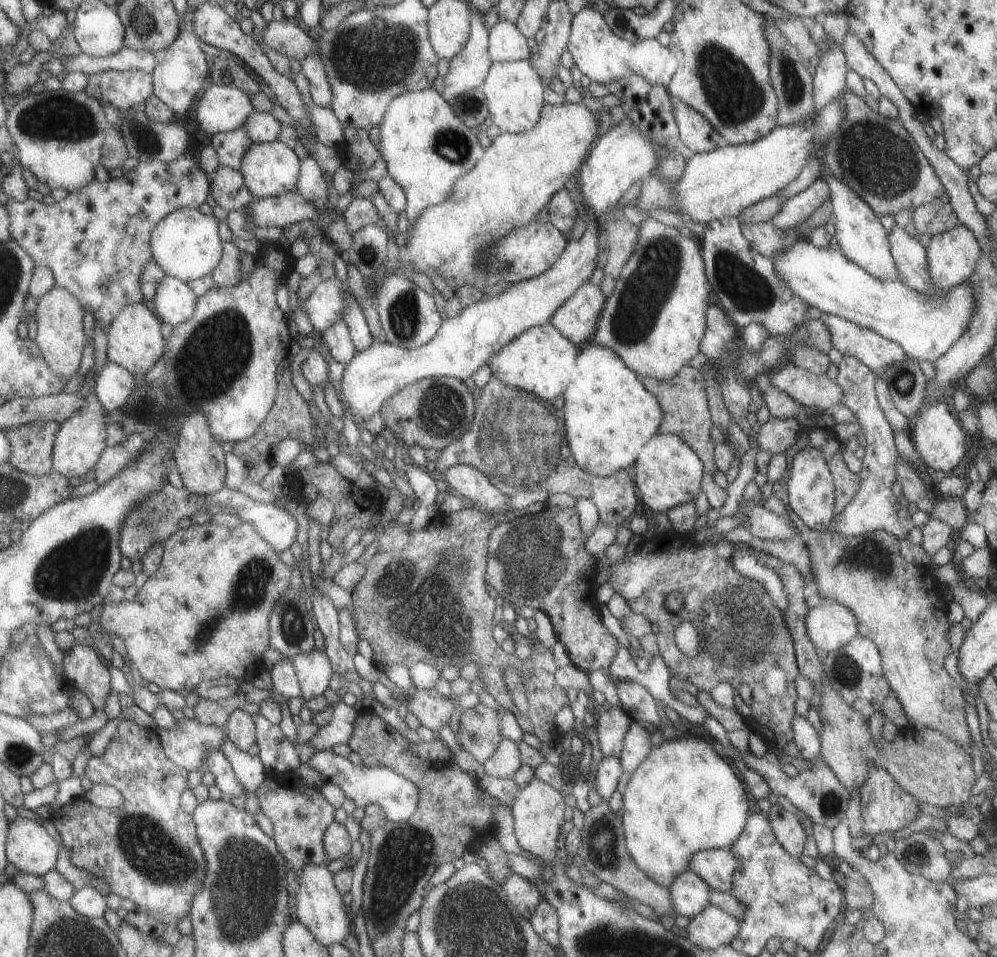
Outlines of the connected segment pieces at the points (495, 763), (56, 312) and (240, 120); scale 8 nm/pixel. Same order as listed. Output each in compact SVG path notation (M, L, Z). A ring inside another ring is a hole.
M501 739L493 754L482 762L484 774L492 777L510 777L522 764L519 762L517 743L509 739Z
M55 286L43 298L37 300L34 316L37 322L35 341L39 345L43 358L57 376L67 381L71 380L81 366L83 350L87 346L87 337L83 332L83 318L85 318L83 304L69 290Z
M212 83L197 104L196 120L203 132L214 135L243 127L253 110L251 95L244 90Z

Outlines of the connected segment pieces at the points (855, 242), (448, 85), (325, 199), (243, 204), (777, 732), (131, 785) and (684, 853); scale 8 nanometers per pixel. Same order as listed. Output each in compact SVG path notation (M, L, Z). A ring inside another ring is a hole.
M825 176L828 186L828 201L831 205L830 218L835 228L835 240L838 251L855 266L863 268L875 280L897 279L897 268L891 258L886 233L875 213L849 188L845 182L837 180L835 176Z
M471 8L471 14L472 14L472 33L470 34L470 39L468 42L468 45L465 46L463 52L459 53L453 60L449 61L450 67L448 68L448 71L444 78L444 87L442 94L448 101L451 103L451 100L454 100L455 98L458 98L458 96L461 96L464 92L467 92L468 90L473 90L475 87L479 87L480 84L483 82L483 79L485 78L485 75L488 72L488 68L490 66L490 60L489 56L487 56L487 37L489 34L490 28L485 28L485 24L483 24L483 14L477 14L477 12L473 12L473 8Z
M311 155L301 162L297 188L305 200L315 204L319 210L325 211L327 204L329 204L329 184L327 184L321 166Z
M221 166L209 177L216 204L227 213L243 212L255 200L240 170Z
M689 541L676 550L653 550L643 555L633 550L618 562L604 561L597 564L598 566L607 564L608 576L613 582L614 592L625 600L630 612L642 614L653 626L659 656L671 672L675 672L682 681L693 684L698 692L709 692L711 687L719 683L729 683L735 692L739 686L748 686L752 696L749 702L737 696L738 692L736 692L734 709L751 726L751 730L759 732L765 740L771 737L775 748L783 748L787 742L792 741L791 718L794 715L793 705L797 697L794 680L799 676L789 630L783 622L782 611L775 608L761 583L741 576L733 568L730 559L717 556L714 548L715 543L697 545ZM709 578L713 578L713 582L708 586ZM671 592L681 594L683 600L681 610L673 614L667 612L663 604L667 594ZM683 621L693 625L699 638L699 652L693 658L679 652L673 640L673 630Z
M119 720L119 726L115 732L115 736L111 740L110 746L105 750L103 755L96 757L91 756L89 764L87 765L85 776L89 778L93 783L105 783L111 786L115 786L117 790L121 791L123 794L123 804L119 808L99 808L91 802L87 802L83 798L75 799L73 802L69 802L61 808L52 808L50 821L55 825L56 830L61 836L62 843L66 846L67 852L70 856L70 862L73 863L77 868L83 868L83 870L89 870L91 874L103 878L111 886L111 893L115 893L121 898L127 898L133 901L138 910L146 911L151 914L163 915L163 920L176 921L181 920L188 916L191 912L191 906L195 894L203 889L203 882L205 882L205 872L207 870L207 862L205 862L205 853L203 848L201 848L201 843L199 842L199 835L197 832L197 825L194 821L194 813L187 814L183 812L181 808L181 796L183 792L189 788L189 771L185 770L185 767L177 766L176 762L165 754L165 748L161 742L160 734L157 734L156 730L151 730L151 728L145 728L145 726L137 726L135 722L127 722L127 720Z
M684 731L677 738L655 745L630 774L621 791L621 804L617 810L625 846L635 866L659 886L667 888L673 878L687 870L687 862L695 852L728 847L739 836L750 815L743 784L729 764L721 759L709 742Z

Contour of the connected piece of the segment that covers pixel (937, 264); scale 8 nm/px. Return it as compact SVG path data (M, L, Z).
M957 225L947 232L941 232L941 234L935 234L924 238L925 258L927 258L927 274L929 274L929 280L935 288L939 288L941 292L965 282L969 278L977 258L981 253L979 244L975 240L975 236L971 234L969 228L965 228L963 225Z

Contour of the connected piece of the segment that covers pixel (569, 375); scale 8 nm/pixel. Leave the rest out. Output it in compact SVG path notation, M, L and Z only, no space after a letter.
M551 324L532 326L503 346L486 363L491 376L501 384L537 396L545 402L552 401L566 390L576 374L575 360L578 350L567 338L563 338Z

